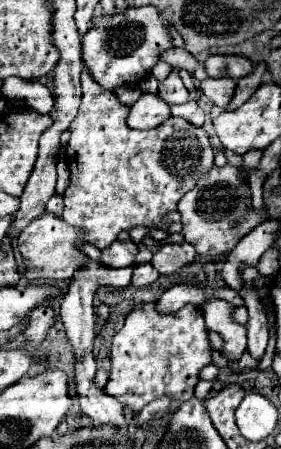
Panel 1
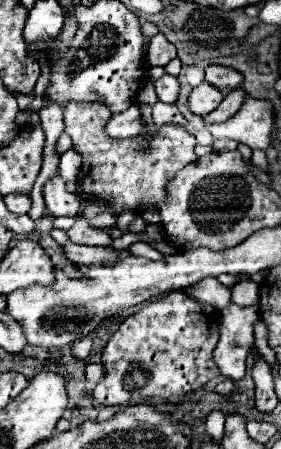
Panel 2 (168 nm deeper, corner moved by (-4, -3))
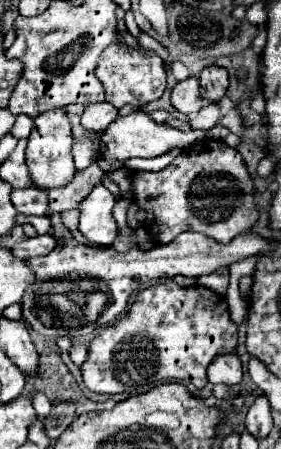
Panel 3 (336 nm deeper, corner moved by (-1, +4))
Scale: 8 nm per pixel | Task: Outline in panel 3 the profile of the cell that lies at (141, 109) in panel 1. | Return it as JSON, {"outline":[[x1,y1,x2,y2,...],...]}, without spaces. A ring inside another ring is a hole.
{"outline":[[103,101,101,105,89,105,85,107,85,113,81,117,81,125,89,131,105,131,119,115,119,109,111,103]]}

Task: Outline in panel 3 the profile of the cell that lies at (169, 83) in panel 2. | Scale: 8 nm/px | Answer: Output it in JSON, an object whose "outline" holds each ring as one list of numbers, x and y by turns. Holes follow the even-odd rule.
{"outline":[[111,45,101,55,101,61,97,65,97,77,101,77,107,89,107,101,113,103,117,109,127,103,131,103,133,107,141,107,163,95,165,81,167,81,167,69,165,69,165,63,155,53,147,57,147,51,139,53,137,49,131,49,129,45,127,47]]}

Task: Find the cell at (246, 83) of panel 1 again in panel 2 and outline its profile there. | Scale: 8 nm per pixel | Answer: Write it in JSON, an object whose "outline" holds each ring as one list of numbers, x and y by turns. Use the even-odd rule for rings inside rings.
{"outline":[[232,90,224,96,224,100,220,102,220,106,216,110,212,110,210,114,204,116,206,124,214,124,214,122,224,122,230,116,234,116,240,110,240,104,246,100,246,94,242,90]]}

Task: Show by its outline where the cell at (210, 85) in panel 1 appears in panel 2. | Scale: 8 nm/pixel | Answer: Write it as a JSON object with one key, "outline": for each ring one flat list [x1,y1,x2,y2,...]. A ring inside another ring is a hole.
{"outline":[[202,82,200,86,192,88,192,92,188,96,188,108,192,114,206,116,208,112,212,112,220,104,222,98,224,98,224,94,218,88,212,88,210,84]]}

